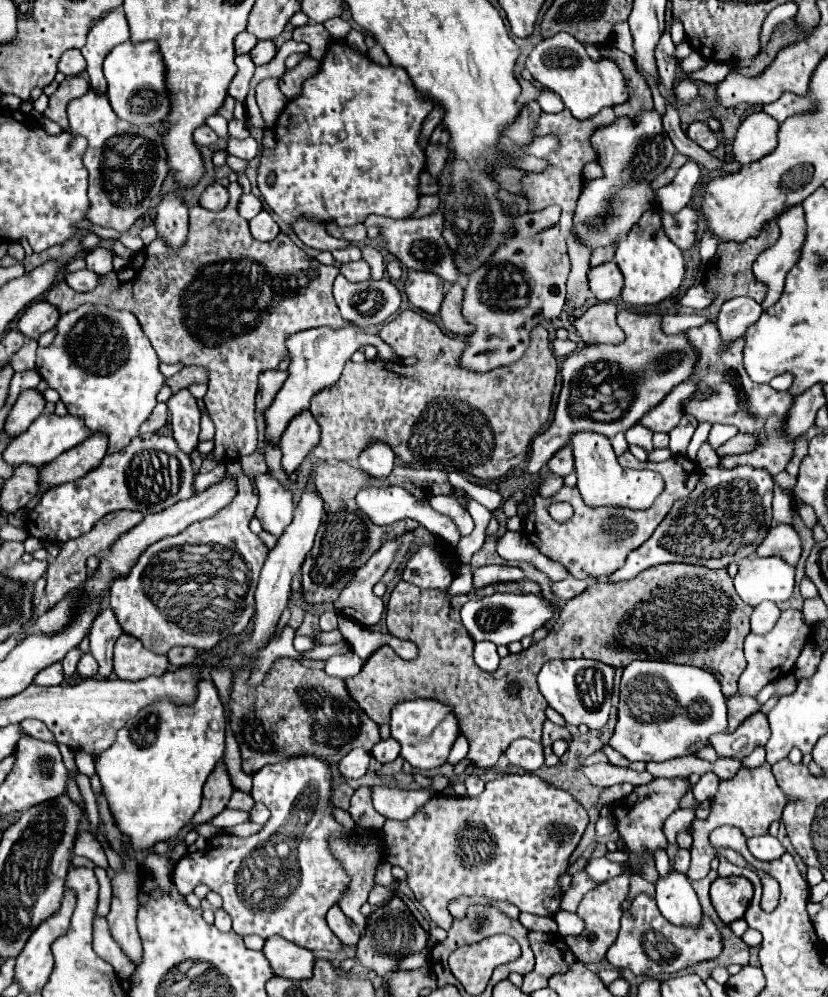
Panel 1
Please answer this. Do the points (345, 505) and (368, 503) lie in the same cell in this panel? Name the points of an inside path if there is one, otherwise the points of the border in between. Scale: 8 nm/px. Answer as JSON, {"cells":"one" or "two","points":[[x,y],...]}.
{"cells":"two","points":[[377,488],[362,488],[362,491],[359,491],[356,496],[359,509],[374,524],[387,526],[409,518],[410,520],[415,520],[418,526]]}

